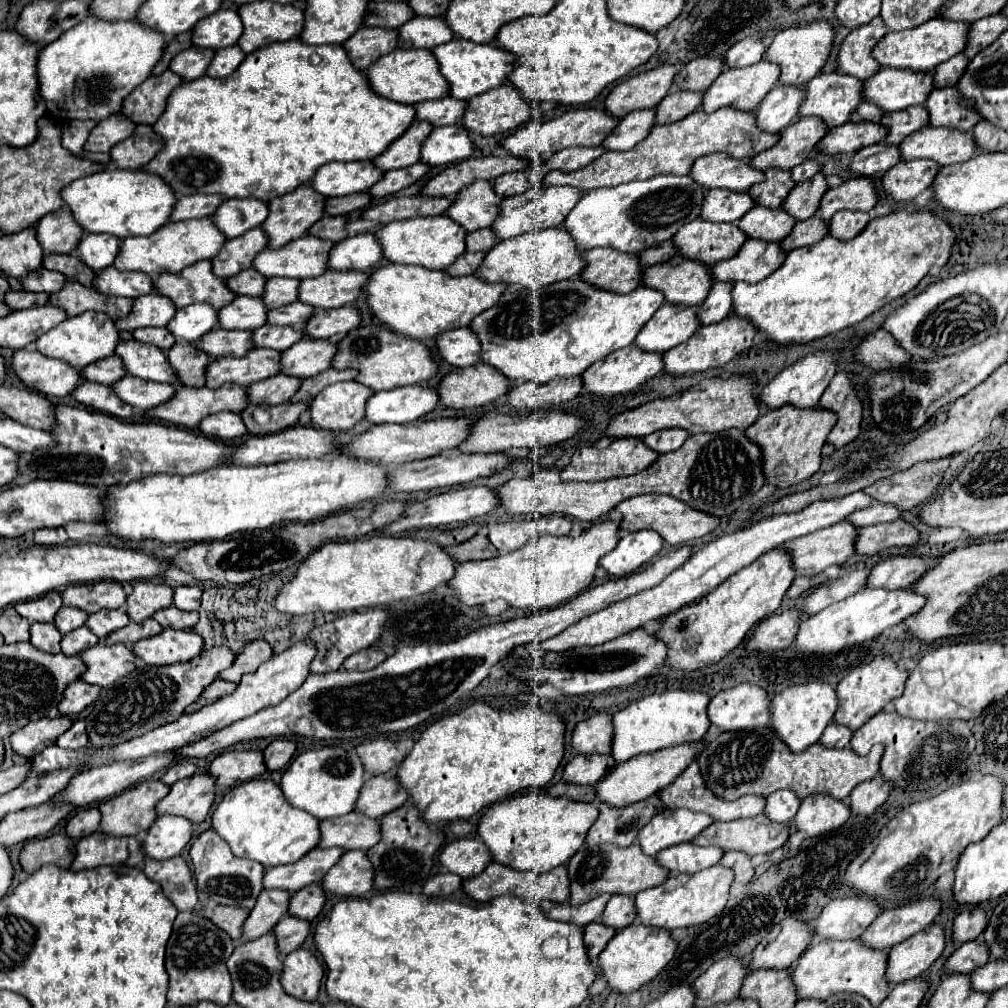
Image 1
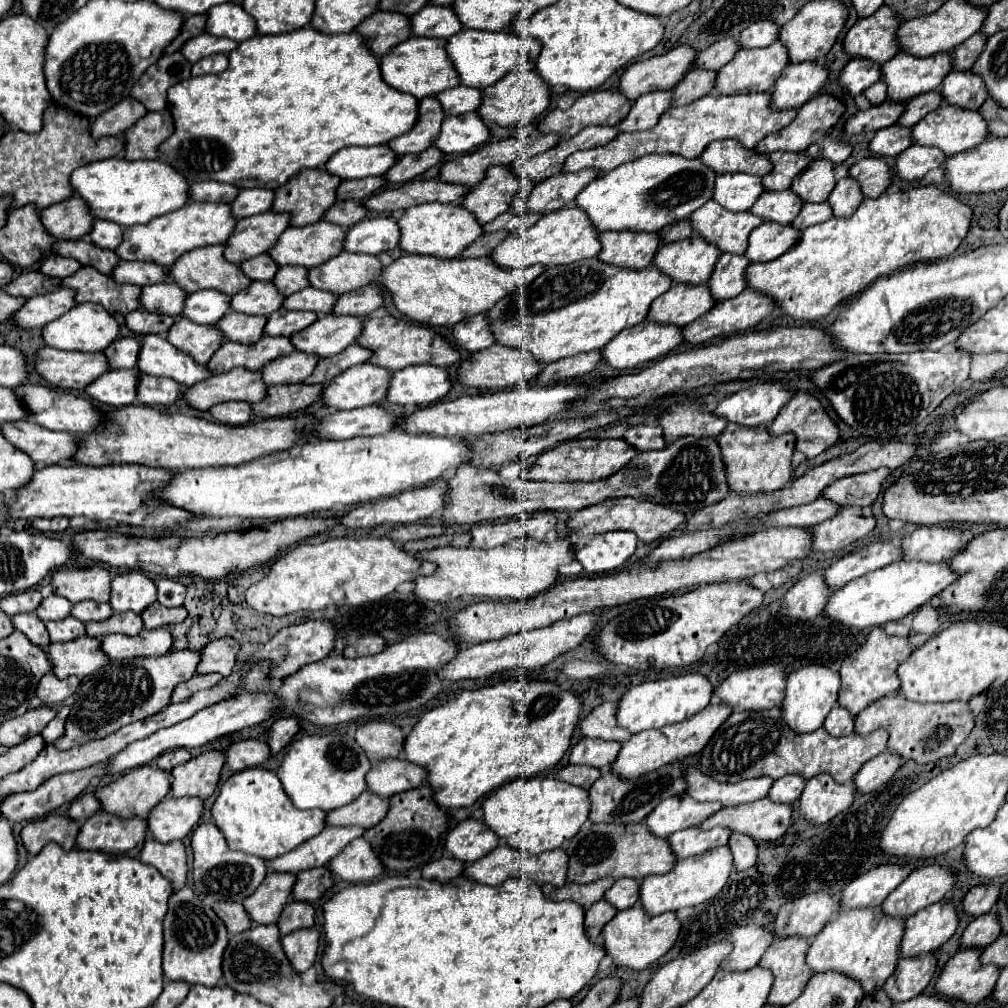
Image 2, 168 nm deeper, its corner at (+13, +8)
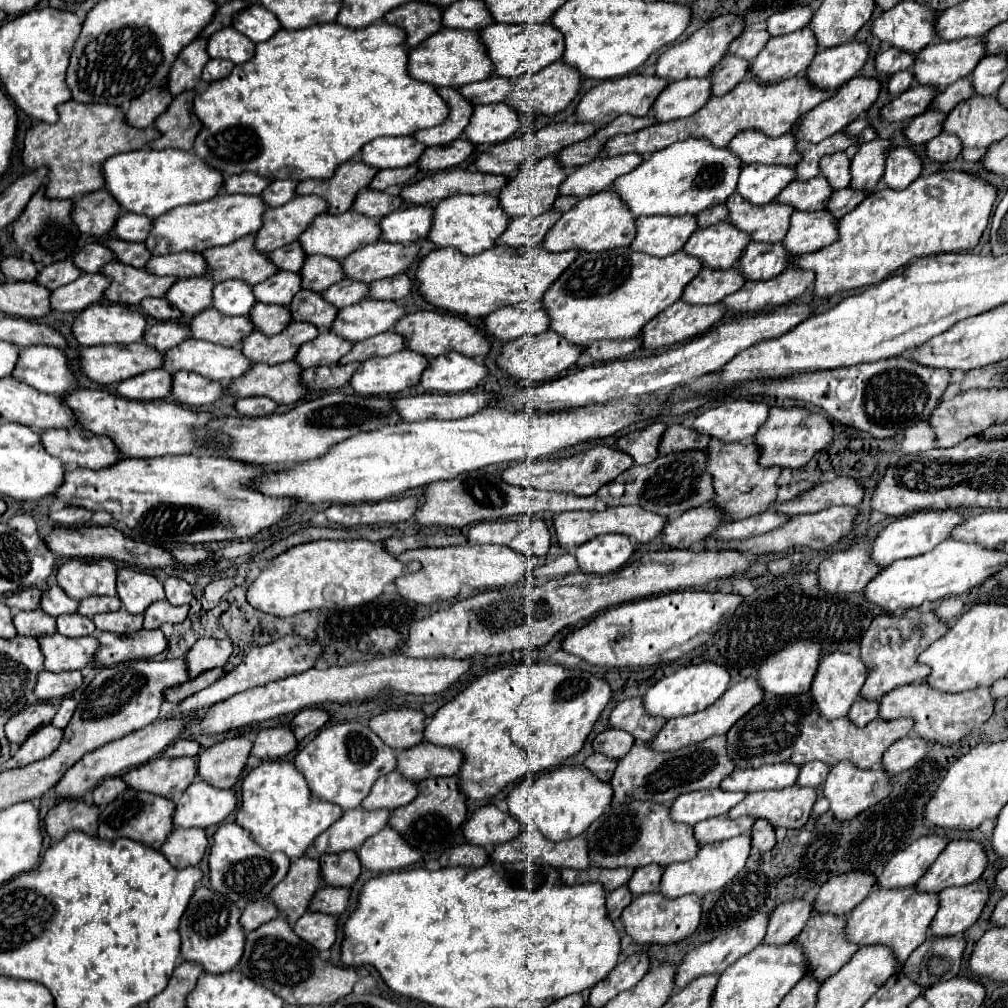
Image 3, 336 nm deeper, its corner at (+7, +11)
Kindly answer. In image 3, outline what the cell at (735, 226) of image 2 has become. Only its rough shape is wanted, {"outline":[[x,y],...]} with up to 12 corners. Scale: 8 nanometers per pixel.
{"outline":[[738,192],[730,222],[754,242],[782,242],[794,206],[750,204]]}

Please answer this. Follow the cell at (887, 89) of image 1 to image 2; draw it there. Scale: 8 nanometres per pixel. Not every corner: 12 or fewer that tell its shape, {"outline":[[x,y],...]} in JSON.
{"outline":[[896,53],[882,65],[888,99],[908,101],[938,89],[948,53]]}

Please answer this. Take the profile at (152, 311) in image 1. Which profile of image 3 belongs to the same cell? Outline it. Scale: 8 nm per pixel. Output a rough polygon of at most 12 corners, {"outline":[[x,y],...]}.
{"outline":[[178,280],[166,298],[184,316],[212,306],[214,282]]}

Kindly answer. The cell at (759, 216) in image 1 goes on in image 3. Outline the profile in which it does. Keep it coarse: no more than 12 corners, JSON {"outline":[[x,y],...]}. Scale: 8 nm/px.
{"outline":[[818,174],[794,180],[776,198],[796,210],[822,210],[832,194]]}

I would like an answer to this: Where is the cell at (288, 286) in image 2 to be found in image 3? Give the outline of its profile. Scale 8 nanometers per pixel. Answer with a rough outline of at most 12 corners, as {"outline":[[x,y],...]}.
{"outline":[[308,256],[304,288],[322,292],[346,278],[340,260]]}

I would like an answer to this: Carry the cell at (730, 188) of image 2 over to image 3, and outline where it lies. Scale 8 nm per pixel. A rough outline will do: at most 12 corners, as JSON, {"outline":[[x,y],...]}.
{"outline":[[748,164],[738,194],[772,202],[796,178],[794,166]]}

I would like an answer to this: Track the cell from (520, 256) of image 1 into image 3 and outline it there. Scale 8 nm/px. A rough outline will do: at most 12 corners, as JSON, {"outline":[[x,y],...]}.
{"outline":[[614,190],[584,198],[542,246],[600,252],[630,246],[636,216]]}

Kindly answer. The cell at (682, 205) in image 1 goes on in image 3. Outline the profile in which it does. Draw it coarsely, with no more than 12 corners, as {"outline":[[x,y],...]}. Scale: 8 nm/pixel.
{"outline":[[688,138],[612,188],[634,216],[698,214],[736,192],[742,160]]}

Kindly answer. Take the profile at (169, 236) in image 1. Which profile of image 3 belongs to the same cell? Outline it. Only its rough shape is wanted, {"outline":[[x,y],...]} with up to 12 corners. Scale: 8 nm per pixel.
{"outline":[[220,192],[154,220],[156,256],[226,246],[262,228],[266,202]]}

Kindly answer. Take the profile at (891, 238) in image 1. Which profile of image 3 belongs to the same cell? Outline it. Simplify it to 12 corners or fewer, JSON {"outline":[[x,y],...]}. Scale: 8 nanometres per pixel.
{"outline":[[960,170],[876,190],[794,258],[814,292],[976,248],[998,190]]}

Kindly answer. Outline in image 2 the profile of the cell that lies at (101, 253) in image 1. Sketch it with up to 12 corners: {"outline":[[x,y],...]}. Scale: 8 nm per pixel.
{"outline":[[94,221],[88,241],[100,249],[116,249],[122,227]]}

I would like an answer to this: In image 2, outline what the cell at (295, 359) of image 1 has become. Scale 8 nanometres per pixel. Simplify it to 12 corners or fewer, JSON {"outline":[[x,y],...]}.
{"outline":[[322,315],[290,337],[294,349],[334,357],[362,329],[358,317]]}

